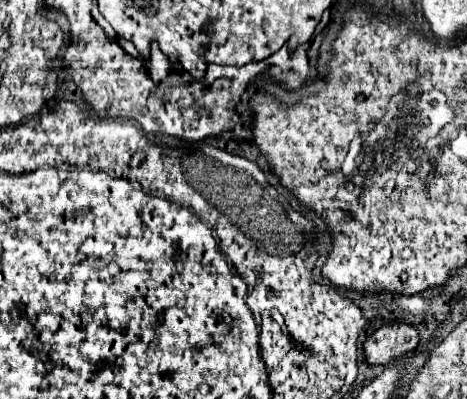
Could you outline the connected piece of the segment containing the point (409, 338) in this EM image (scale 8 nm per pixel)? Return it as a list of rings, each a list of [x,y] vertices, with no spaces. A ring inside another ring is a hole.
[[[404,321],[386,323],[364,343],[364,357],[370,365],[388,365],[392,359],[416,349],[418,329]]]

